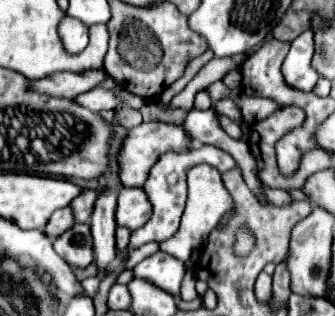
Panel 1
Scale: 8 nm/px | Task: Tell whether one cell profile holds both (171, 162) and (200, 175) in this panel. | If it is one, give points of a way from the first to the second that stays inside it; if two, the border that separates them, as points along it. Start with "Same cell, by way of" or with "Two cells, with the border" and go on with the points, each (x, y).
Two cells, with the border (159, 243), (171, 239), (176, 234), (176, 231), (179, 231), (181, 218), (187, 203), (187, 172), (196, 165), (208, 164), (222, 174)

